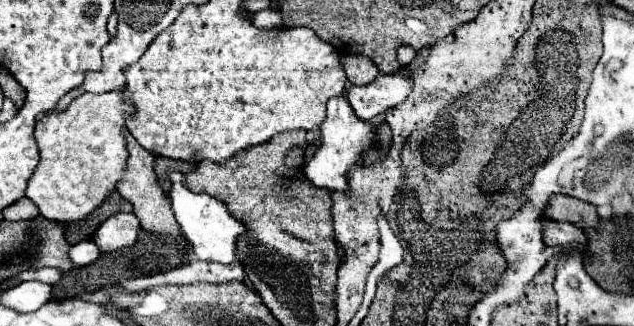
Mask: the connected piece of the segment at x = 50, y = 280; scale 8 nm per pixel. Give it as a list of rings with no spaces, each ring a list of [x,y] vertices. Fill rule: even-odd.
[[[41,267],[41,269],[26,270],[16,278],[20,281],[37,280],[49,285],[55,285],[59,279],[61,279],[63,271],[61,269],[55,269],[55,267]]]

